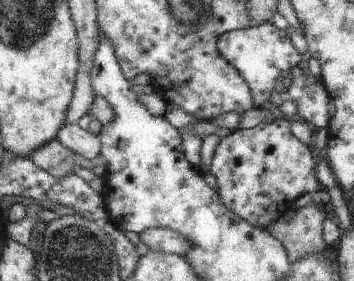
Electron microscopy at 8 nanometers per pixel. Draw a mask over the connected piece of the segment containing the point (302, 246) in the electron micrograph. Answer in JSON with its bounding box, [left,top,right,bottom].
[266,201,331,262]

